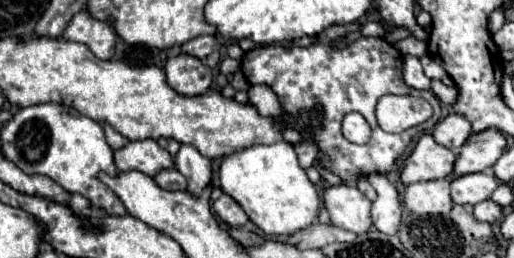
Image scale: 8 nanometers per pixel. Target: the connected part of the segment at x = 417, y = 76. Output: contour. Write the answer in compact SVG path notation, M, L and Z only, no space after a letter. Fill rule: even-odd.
M414 55L404 57L404 81L406 81L406 85L412 85L414 89L430 89L430 83L432 83L424 75L418 57L414 57Z

